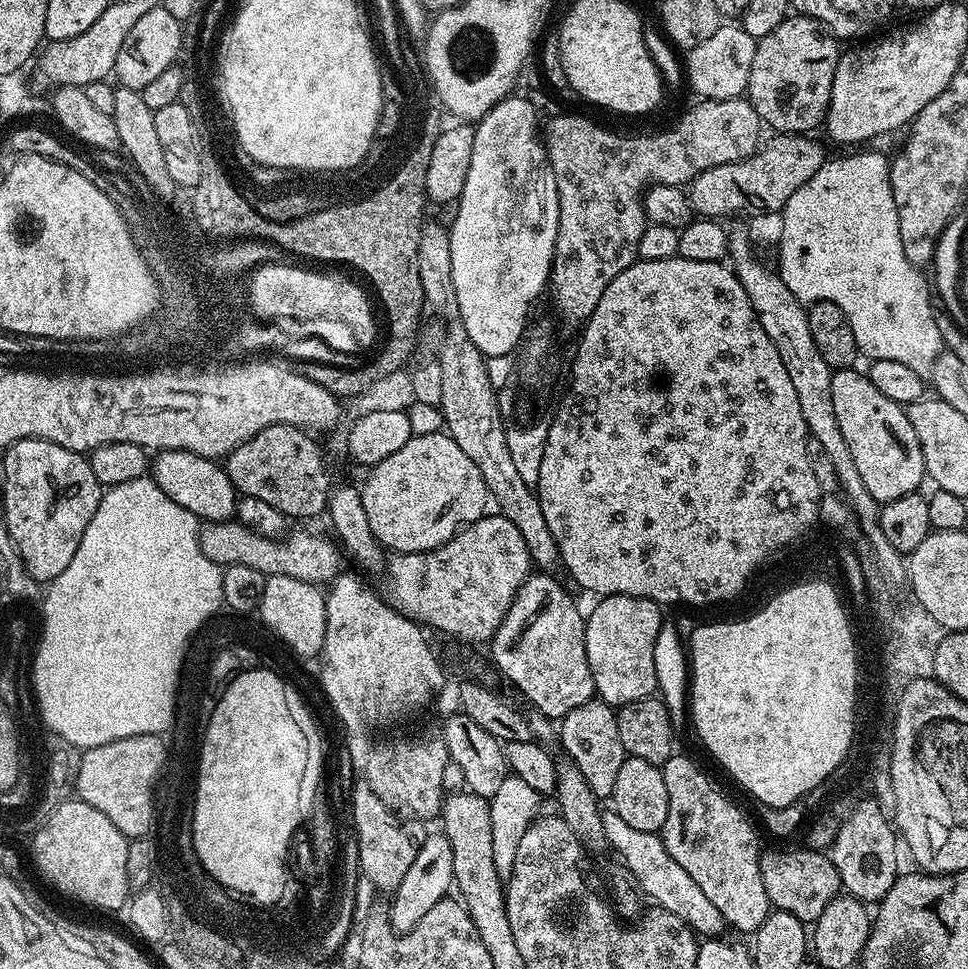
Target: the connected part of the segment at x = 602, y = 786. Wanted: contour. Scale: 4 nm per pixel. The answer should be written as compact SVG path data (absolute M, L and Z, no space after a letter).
M599 698L588 700L582 706L570 710L558 724L559 747L564 747L563 755L572 760L582 770L586 786L594 790L597 798L611 797L614 781L618 779L618 769L622 767L625 750L622 737L618 734L616 708Z

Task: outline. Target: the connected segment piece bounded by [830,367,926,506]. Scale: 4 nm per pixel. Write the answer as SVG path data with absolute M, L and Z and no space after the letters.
M855 367L835 369L830 395L834 398L834 414L842 429L842 438L846 438L850 458L854 458L854 467L866 490L883 506L894 502L894 498L917 491L919 484L925 483L922 448L905 409L879 392L863 371L856 371Z

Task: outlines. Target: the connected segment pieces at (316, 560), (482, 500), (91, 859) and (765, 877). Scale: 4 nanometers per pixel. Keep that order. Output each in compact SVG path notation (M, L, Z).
M231 519L205 523L200 529L200 545L202 554L206 554L210 562L221 566L250 566L253 570L262 570L262 574L267 577L298 578L302 582L324 586L341 575L340 563L346 560L341 545L331 535L328 536L292 530L283 538L275 540L262 534L254 534L246 526Z
M444 430L412 435L402 450L371 465L369 472L372 473L365 478L364 484L359 485L362 507L366 510L366 519L370 521L370 530L374 530L374 538L378 538L382 547L392 554L434 550L450 542L457 532L464 531L490 508L488 487L486 482L482 482L482 474L478 474L478 466L470 462L470 457L459 448L458 442L454 442L454 438Z
M78 798L71 799L58 805L56 809L51 809L47 813L51 823L34 832L32 839L36 841L36 846L30 850L31 859L37 859L43 865L44 871L48 872L51 887L65 892L70 899L77 900L80 904L89 904L92 908L101 908L104 912L116 912L120 907L121 911L130 900L126 878L126 850L129 839L121 834L114 822L110 822L110 818L106 818L106 814L101 814L99 810L94 810L94 806Z
M799 847L761 851L762 886L766 886L766 898L773 909L792 914L803 922L815 922L831 900L841 895L840 875L832 865L831 855Z

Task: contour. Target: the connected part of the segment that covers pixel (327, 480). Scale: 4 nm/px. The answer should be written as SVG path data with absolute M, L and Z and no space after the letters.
M275 424L266 426L266 430L258 430L254 438L242 442L242 446L226 457L228 477L237 493L259 498L293 521L308 520L319 512L321 515L327 509L334 481L328 473L328 460L323 450L311 438L305 429L289 424Z

